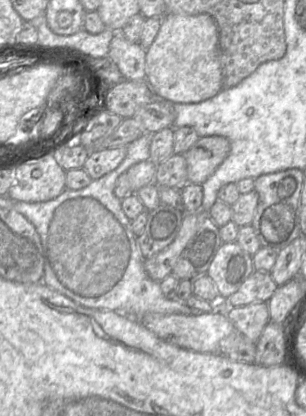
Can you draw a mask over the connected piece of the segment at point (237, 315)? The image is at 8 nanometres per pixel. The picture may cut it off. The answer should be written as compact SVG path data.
M267 302L229 307L226 315L233 323L235 330L254 343L258 341L265 326L270 322Z

